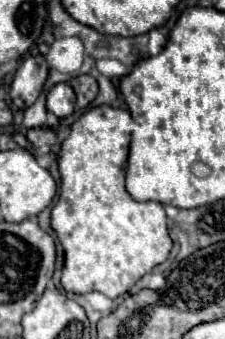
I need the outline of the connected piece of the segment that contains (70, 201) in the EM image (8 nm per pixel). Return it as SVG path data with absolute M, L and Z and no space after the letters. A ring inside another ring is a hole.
M100 105L88 109L78 121L74 121L70 135L62 141L58 153L60 169L60 195L52 207L52 229L56 231L64 247L64 269L62 269L62 287L72 293L90 293L100 291L110 299L124 295L144 273L152 267L166 261L172 239L168 235L168 219L160 203L140 203L134 201L124 191L124 173L128 159L132 117L126 109L116 109L110 105Z

